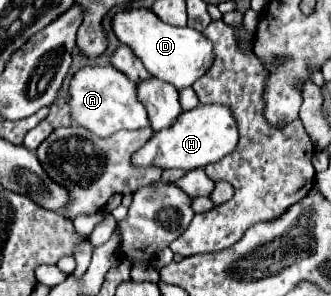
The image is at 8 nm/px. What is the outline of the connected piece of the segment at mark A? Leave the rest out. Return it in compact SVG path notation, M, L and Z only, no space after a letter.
M86 66L70 82L72 120L78 126L94 130L96 136L112 136L118 130L140 130L150 124L144 104L138 100L136 84L120 70L108 66Z

